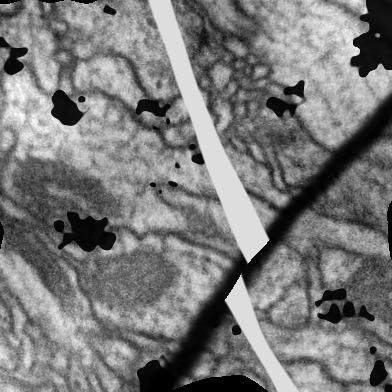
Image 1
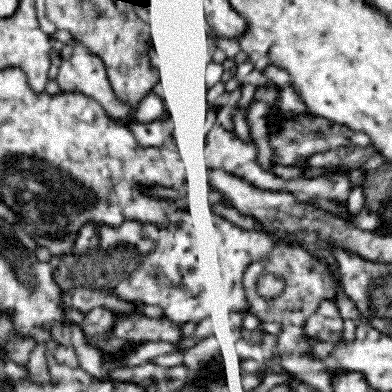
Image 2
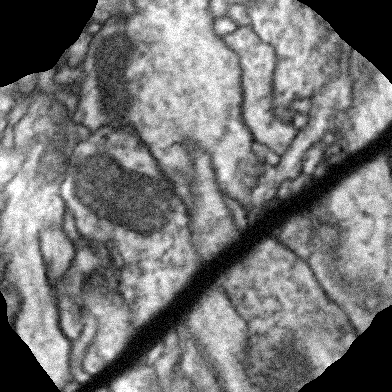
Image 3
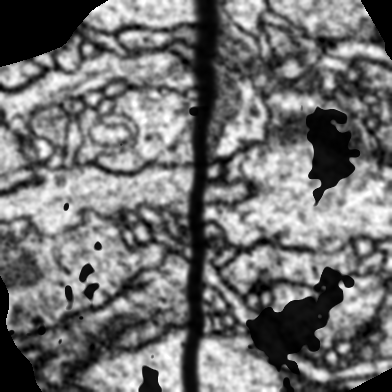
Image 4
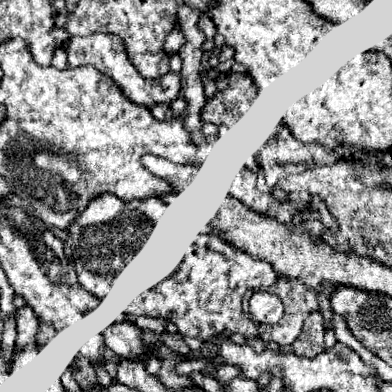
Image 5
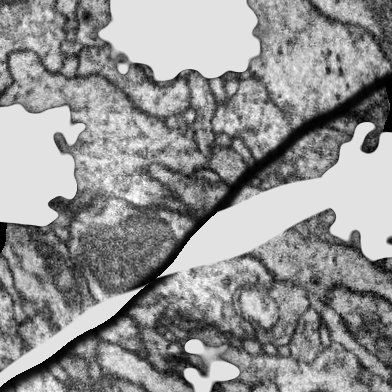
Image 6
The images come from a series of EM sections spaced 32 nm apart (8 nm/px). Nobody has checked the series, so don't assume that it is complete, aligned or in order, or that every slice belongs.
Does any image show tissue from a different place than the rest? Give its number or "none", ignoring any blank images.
none

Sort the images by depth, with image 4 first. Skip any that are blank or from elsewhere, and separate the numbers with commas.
4, 3, 6, 5, 1, 2

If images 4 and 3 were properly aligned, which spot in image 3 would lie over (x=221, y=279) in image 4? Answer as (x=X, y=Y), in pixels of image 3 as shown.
(x=289, y=154)

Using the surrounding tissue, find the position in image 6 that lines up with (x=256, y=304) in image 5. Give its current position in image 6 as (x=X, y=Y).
(x=247, y=301)

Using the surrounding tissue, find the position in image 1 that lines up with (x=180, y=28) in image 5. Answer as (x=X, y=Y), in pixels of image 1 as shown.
(x=207, y=46)

